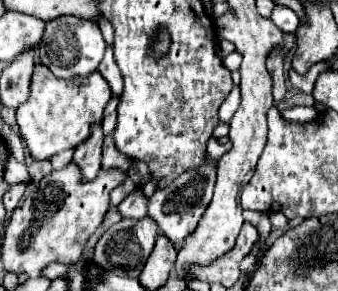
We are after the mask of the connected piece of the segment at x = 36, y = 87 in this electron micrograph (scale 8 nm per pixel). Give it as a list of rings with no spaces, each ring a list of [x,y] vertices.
[[[38,62],[30,80],[30,98],[16,110],[16,120],[28,152],[36,160],[46,160],[66,148],[78,146],[90,136],[92,124],[102,122],[102,112],[110,98],[112,90],[98,72],[88,74],[86,78],[62,80],[54,78],[54,74]]]

